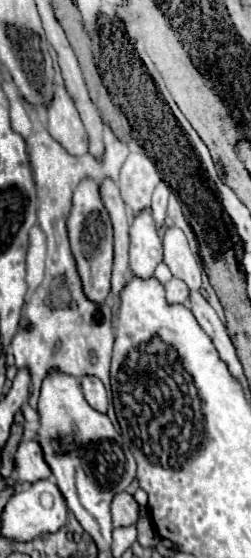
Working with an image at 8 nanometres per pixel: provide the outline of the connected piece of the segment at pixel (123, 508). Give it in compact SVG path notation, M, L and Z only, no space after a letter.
M122 491L112 499L112 519L114 527L134 525L138 521L138 503L130 493Z

